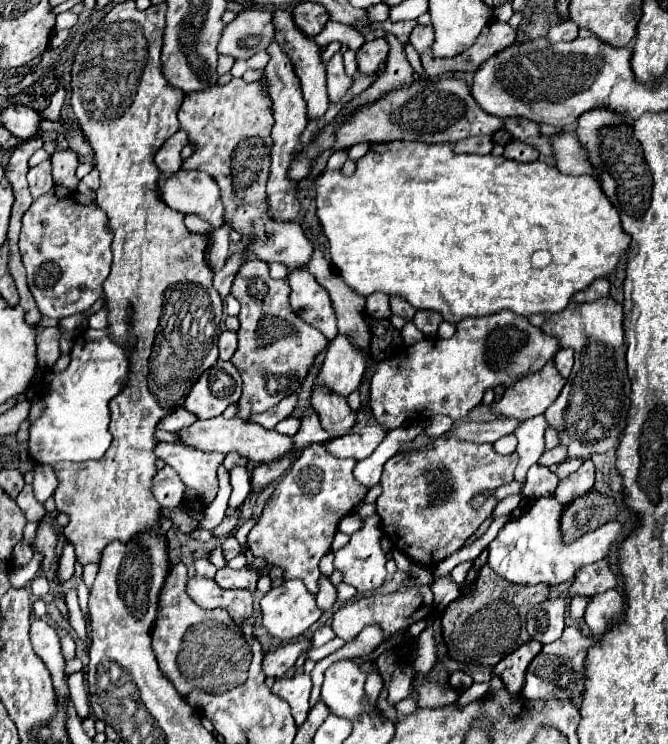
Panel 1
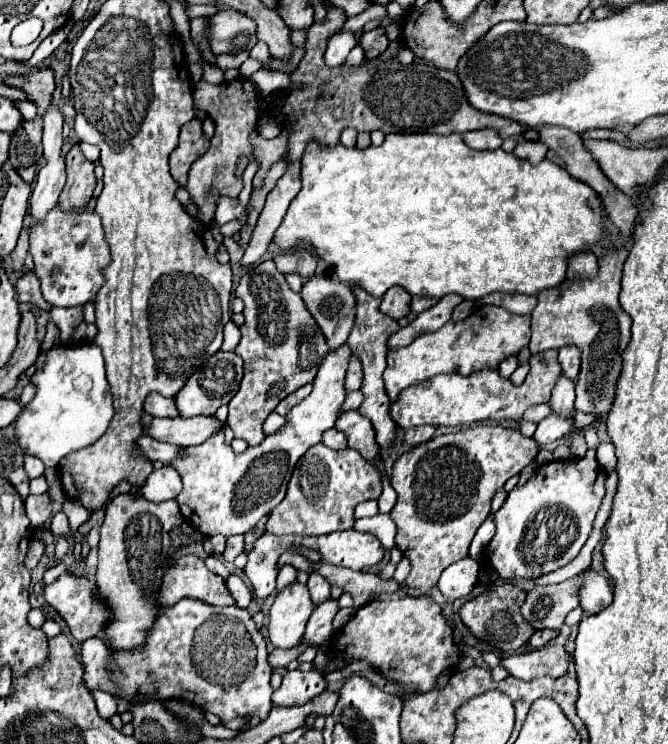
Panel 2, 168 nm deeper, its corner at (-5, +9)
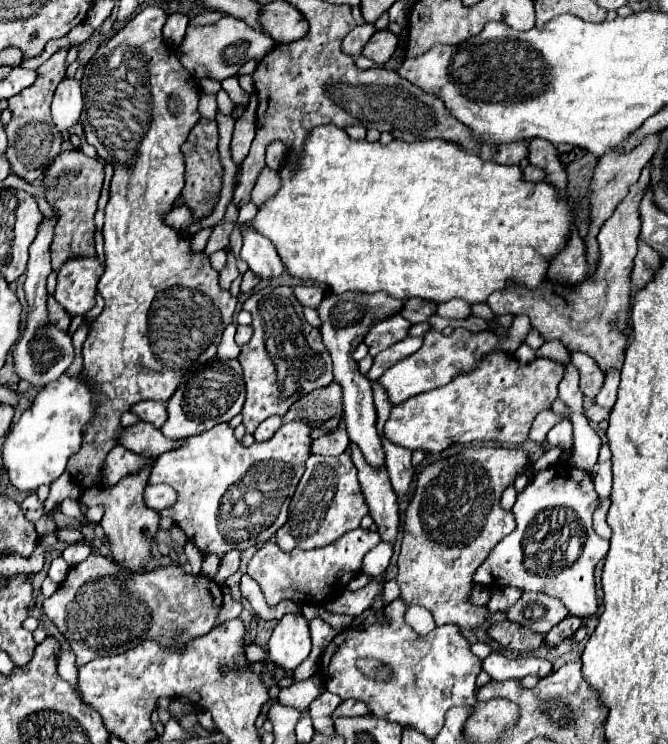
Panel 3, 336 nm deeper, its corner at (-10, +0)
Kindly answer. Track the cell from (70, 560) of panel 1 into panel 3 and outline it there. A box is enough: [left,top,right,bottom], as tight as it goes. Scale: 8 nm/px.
[43,552,221,666]

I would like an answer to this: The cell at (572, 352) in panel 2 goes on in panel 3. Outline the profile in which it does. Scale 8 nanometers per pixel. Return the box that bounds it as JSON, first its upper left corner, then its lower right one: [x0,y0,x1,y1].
[571,352,605,398]

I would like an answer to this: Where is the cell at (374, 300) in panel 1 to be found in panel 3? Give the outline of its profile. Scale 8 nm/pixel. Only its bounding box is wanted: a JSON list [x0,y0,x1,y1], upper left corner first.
[401,298,437,324]

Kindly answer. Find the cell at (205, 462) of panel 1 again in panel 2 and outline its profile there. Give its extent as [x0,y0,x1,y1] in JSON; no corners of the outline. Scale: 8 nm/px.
[138,435,182,463]

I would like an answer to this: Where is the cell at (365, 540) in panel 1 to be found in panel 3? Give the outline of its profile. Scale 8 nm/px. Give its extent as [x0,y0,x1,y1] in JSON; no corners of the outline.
[247,528,379,606]

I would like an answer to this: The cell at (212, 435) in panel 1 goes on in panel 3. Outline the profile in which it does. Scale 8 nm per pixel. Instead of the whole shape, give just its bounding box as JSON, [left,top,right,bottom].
[119,422,181,458]

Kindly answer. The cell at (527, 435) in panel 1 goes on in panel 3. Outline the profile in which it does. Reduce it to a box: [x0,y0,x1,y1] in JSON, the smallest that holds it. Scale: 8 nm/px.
[549,420,573,450]

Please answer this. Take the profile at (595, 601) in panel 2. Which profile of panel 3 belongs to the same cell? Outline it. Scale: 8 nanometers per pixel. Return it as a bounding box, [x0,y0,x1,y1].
[473,464,609,618]

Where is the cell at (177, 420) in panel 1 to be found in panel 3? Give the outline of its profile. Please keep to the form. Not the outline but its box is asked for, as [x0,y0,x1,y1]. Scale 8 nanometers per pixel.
[131,400,167,428]

